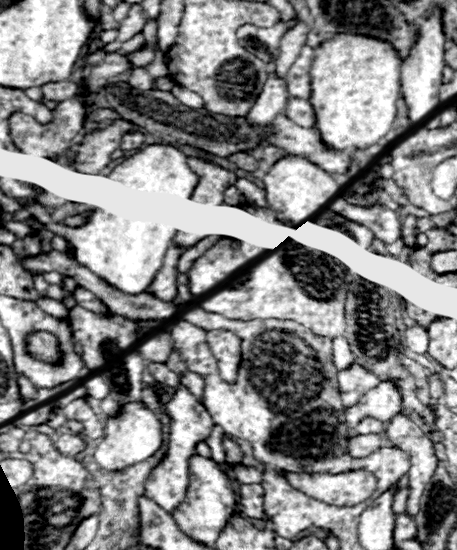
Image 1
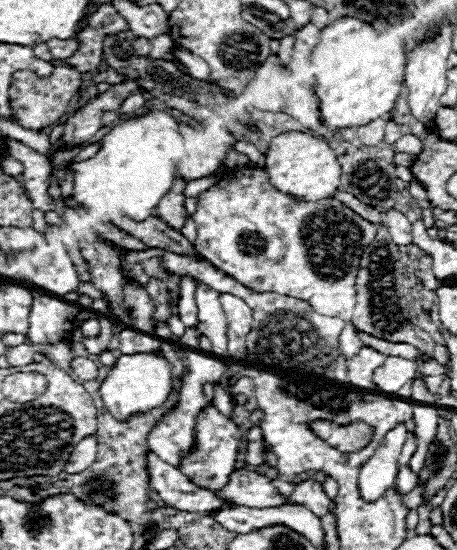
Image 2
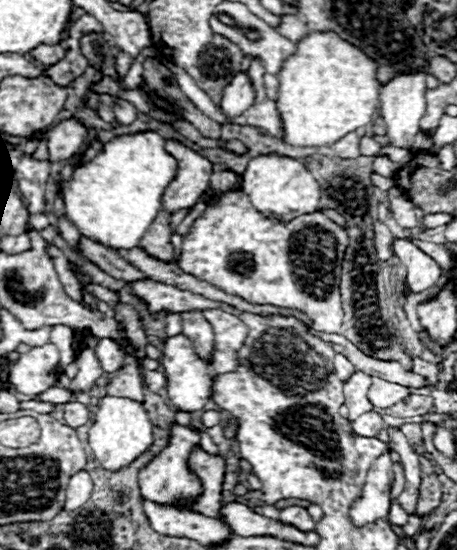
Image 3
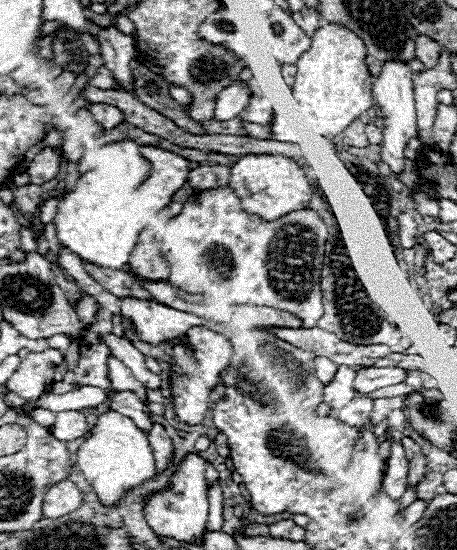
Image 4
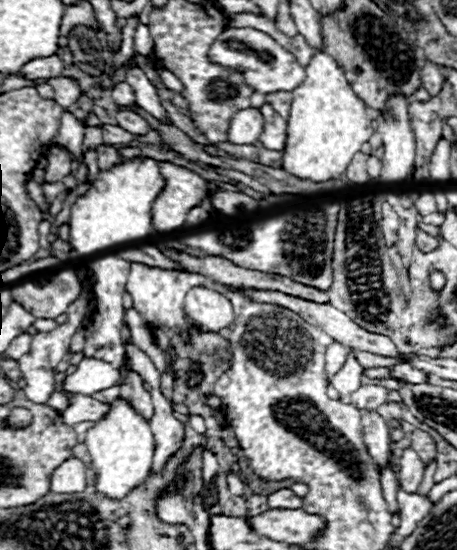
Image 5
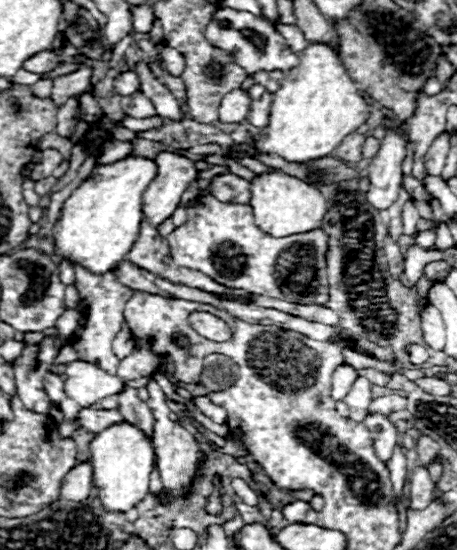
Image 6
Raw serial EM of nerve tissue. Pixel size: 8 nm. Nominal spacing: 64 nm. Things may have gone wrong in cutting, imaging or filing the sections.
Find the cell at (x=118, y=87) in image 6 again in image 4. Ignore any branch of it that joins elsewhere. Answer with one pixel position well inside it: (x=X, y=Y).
(x=104, y=79)

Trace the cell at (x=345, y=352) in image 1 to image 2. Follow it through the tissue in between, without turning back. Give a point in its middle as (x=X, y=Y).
(x=350, y=341)

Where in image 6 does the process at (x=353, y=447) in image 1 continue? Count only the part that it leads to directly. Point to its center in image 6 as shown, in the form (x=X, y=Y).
(x=389, y=404)

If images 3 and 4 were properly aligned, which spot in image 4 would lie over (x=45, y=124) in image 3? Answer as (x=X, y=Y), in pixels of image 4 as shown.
(x=32, y=146)

